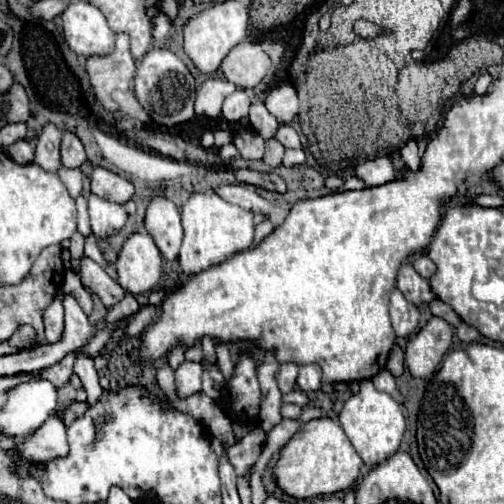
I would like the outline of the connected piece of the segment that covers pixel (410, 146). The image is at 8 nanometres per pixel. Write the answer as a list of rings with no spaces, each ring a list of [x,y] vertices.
[[[409,139],[403,147],[401,147],[401,157],[403,157],[403,161],[407,163],[407,167],[409,169],[419,169],[419,153],[417,153],[417,143],[413,141],[413,139]]]

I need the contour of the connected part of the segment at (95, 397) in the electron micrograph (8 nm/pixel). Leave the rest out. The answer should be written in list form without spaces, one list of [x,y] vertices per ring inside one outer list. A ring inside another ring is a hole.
[[[79,355],[75,361],[75,373],[79,375],[79,379],[87,391],[87,403],[95,405],[101,399],[103,389],[99,385],[99,377],[97,377],[97,369],[93,365],[93,359],[89,359],[87,355]]]

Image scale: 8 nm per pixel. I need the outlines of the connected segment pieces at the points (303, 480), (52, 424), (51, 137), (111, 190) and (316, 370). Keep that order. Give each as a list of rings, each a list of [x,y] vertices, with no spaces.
[[[311,419],[299,427],[291,441],[281,449],[281,457],[273,467],[277,487],[295,499],[311,499],[317,495],[329,495],[345,491],[357,479],[363,461],[349,443],[343,427],[329,419]]]
[[[59,417],[49,419],[29,441],[25,441],[21,445],[19,457],[21,459],[35,459],[39,463],[67,457],[69,455],[69,443],[67,443],[65,433],[67,433],[67,429]]]
[[[45,123],[41,133],[37,135],[35,163],[49,173],[57,173],[61,167],[61,157],[59,157],[61,135],[63,135],[63,131],[53,123]]]
[[[95,167],[91,173],[91,191],[103,199],[115,201],[115,203],[125,203],[133,197],[135,187],[129,179],[119,177],[113,171],[107,171],[103,167]]]
[[[301,365],[299,369],[299,379],[297,385],[309,393],[309,391],[317,391],[321,387],[321,367],[319,365]]]

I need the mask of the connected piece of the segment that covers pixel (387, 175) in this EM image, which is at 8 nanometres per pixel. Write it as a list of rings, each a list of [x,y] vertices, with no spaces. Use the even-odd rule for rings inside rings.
[[[375,157],[371,161],[365,161],[355,167],[355,175],[369,187],[373,185],[383,185],[387,181],[395,179],[395,167],[391,159],[387,157]]]

